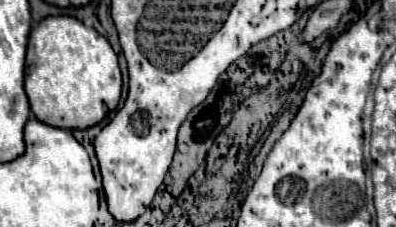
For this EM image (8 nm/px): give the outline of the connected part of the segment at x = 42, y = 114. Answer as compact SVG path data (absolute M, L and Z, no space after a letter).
M45 17L29 37L27 61L25 61L25 93L31 103L35 117L51 127L59 129L89 129L99 125L111 111L117 109L121 99L121 69L117 63L117 53L109 41L95 29L85 27L73 17Z

